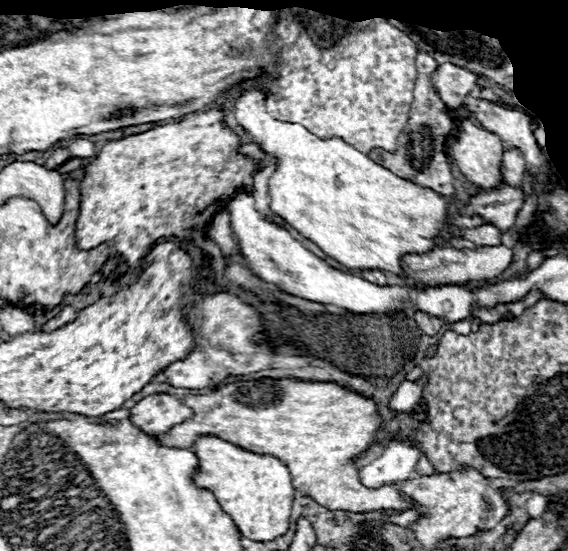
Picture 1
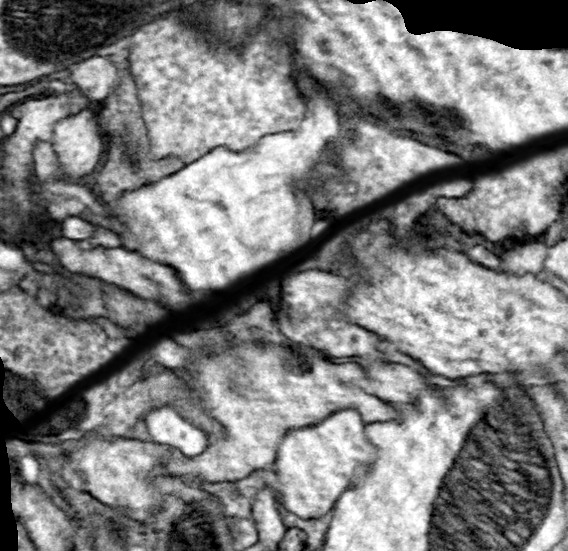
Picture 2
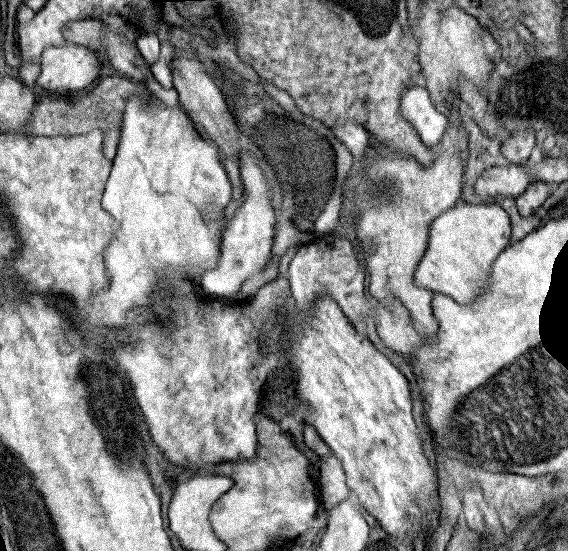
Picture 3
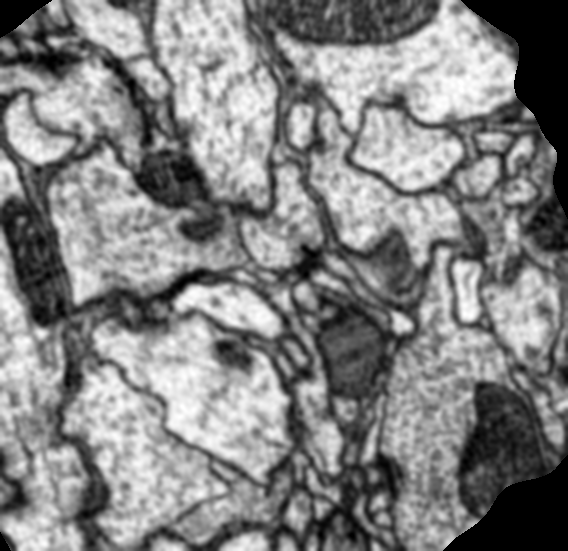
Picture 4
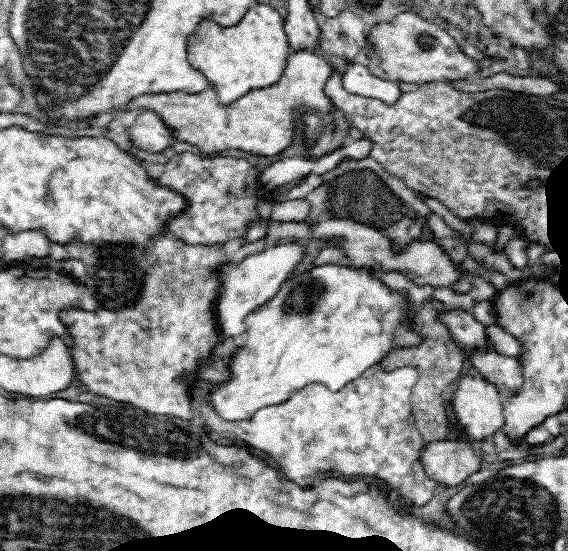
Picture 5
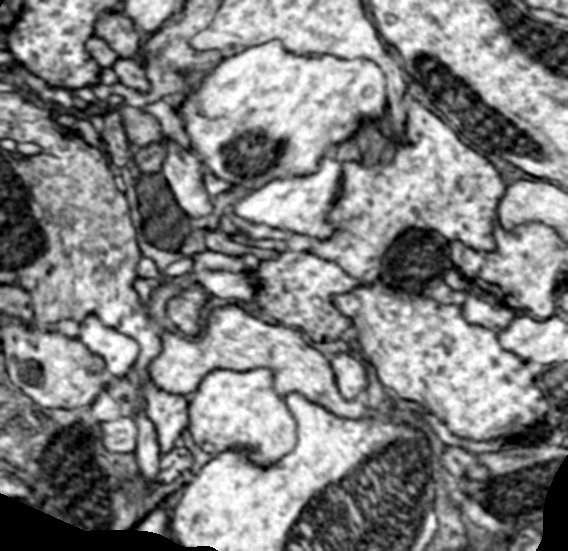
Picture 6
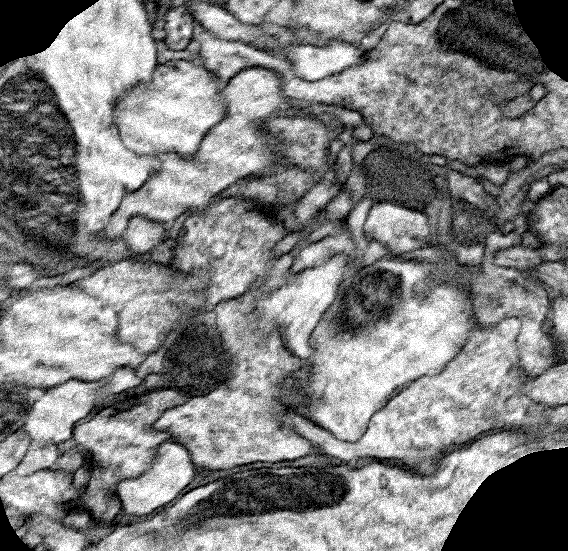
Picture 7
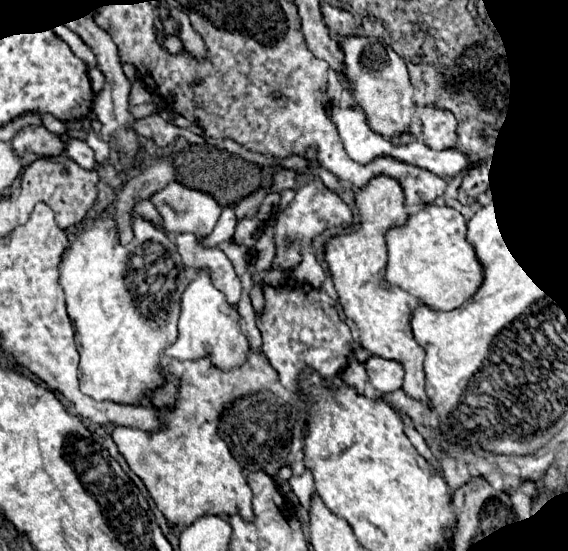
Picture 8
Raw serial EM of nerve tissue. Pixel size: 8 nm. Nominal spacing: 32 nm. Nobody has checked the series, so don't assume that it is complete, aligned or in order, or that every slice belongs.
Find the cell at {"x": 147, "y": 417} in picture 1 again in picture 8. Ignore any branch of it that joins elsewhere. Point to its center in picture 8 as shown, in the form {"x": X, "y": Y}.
{"x": 387, "y": 377}

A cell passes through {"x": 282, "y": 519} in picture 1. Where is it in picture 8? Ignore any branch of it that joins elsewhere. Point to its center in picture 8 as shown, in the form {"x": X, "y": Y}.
{"x": 430, "y": 258}

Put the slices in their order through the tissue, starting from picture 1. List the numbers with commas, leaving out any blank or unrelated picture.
1, 2, 3, 4, 5, 6, 7, 8

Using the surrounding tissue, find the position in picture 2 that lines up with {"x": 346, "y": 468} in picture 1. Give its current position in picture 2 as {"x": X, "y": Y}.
{"x": 217, "y": 435}

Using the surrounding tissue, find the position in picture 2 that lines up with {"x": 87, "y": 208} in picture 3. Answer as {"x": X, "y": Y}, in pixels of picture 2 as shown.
{"x": 222, "y": 130}

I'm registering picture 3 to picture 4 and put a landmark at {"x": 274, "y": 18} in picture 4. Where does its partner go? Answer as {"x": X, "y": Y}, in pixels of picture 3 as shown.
{"x": 449, "y": 441}

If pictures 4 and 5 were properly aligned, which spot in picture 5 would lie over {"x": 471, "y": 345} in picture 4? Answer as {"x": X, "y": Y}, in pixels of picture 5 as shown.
{"x": 419, "y": 107}

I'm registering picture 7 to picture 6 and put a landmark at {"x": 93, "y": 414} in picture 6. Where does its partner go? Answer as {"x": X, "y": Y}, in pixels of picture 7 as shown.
{"x": 286, "y": 2}

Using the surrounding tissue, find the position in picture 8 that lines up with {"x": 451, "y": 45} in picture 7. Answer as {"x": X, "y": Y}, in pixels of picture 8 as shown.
{"x": 263, "y": 39}

